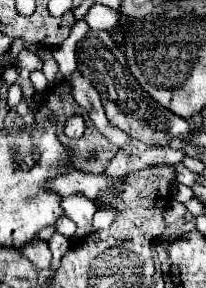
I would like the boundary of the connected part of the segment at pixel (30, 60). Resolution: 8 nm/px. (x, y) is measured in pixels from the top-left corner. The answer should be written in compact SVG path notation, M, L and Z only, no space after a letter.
M21 49L17 61L19 61L19 67L25 67L25 69L29 69L29 71L33 71L35 67L41 67L41 65L43 65L29 49Z

